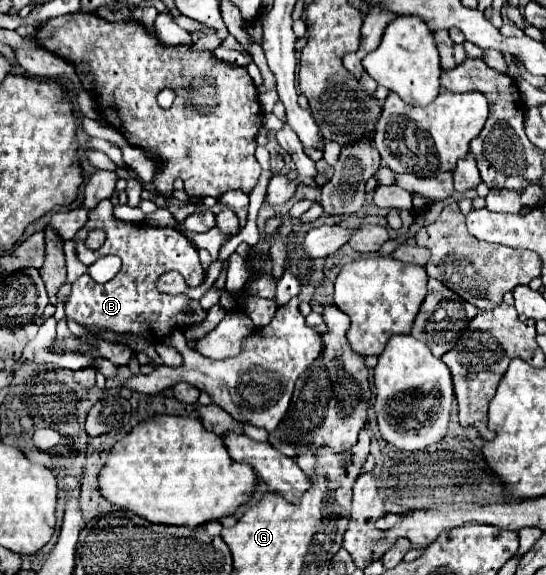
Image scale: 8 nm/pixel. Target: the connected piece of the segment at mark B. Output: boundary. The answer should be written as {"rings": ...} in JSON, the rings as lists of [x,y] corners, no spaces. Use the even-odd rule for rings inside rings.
{"rings":[[[103,200],[91,210],[87,224],[75,234],[77,256],[85,266],[91,266],[97,258],[115,254],[123,260],[123,266],[117,272],[117,276],[105,284],[97,284],[89,274],[83,274],[81,278],[77,278],[73,282],[71,296],[65,304],[65,316],[69,320],[75,320],[87,326],[89,330],[105,328],[121,334],[143,334],[145,340],[151,344],[159,344],[163,336],[171,334],[177,328],[199,324],[205,318],[205,310],[201,308],[199,302],[189,300],[185,294],[171,296],[171,294],[159,292],[157,288],[159,276],[169,270],[179,272],[185,278],[187,286],[199,286],[203,282],[205,274],[199,264],[197,248],[193,246],[193,242],[175,228],[151,228],[143,224],[121,222],[113,218],[111,210],[113,210],[111,200]],[[91,230],[103,230],[107,236],[103,246],[97,250],[89,250],[85,246],[87,234]],[[185,306],[189,306],[193,312],[189,314],[183,312]]]}

